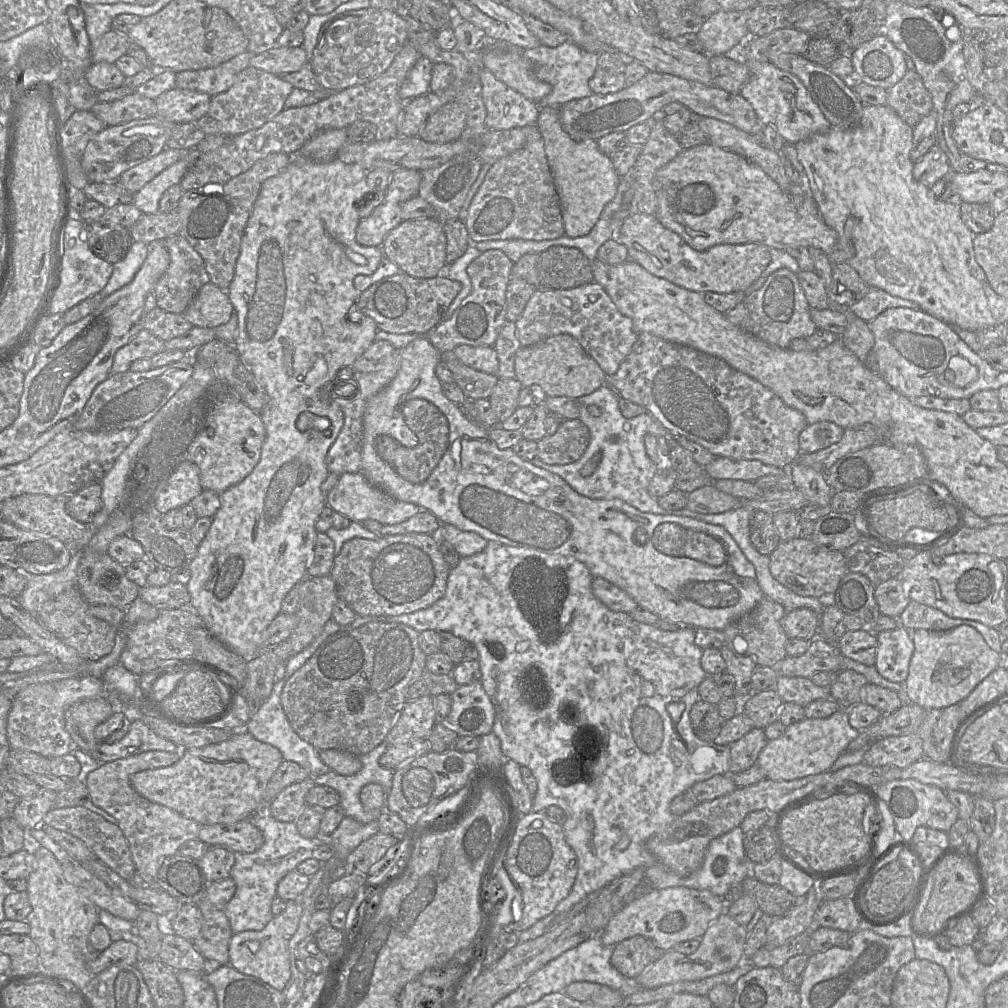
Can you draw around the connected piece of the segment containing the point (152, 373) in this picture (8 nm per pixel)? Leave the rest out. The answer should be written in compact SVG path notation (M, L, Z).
M193 360L173 362L144 372L128 370L111 374L93 390L82 413L74 420L78 430L110 433L125 428L139 429L149 421L193 373Z

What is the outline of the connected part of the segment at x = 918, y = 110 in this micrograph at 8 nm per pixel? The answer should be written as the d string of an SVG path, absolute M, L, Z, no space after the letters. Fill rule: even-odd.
M908 70L904 77L888 89L887 103L912 128L933 110L933 100L916 70Z

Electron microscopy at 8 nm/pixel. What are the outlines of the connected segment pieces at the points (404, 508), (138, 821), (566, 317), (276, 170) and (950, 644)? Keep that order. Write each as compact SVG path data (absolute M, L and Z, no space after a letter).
M361 472L344 473L336 486L327 495L327 505L335 512L343 514L351 522L376 520L382 525L402 523L420 512L416 504L403 502L370 484Z
M181 749L176 752L147 751L103 763L91 771L86 778L91 801L118 820L137 871L149 875L153 880L157 879L158 872L167 857L176 854L187 841L198 838L200 824L166 806L145 799L133 789L130 779L136 772L173 765L181 757Z
M596 281L571 289L536 289L515 324L522 347L538 344L559 334L573 336L607 376L616 373L639 336L632 320L617 309Z
M272 153L223 186L209 184L204 188L184 191L177 207L181 219L179 234L203 258L210 282L219 288L226 291L233 280L242 237L262 184L282 172L289 163L290 156Z
M960 625L946 631L909 630L914 652L908 676L902 683L908 700L925 709L939 709L957 704L991 672L1004 663L1001 653L993 651L974 628Z

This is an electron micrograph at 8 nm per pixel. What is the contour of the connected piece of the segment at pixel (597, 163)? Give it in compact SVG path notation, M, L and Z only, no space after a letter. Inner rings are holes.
M559 107L540 108L536 126L544 139L546 158L559 196L564 235L570 238L585 236L593 229L606 204L614 198L620 177L610 156L599 150L596 140L577 142L562 129Z

